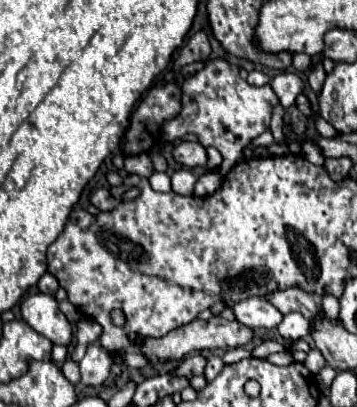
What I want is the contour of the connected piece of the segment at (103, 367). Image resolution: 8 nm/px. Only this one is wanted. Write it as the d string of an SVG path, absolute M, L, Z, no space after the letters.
M89 344L85 358L79 362L81 382L87 386L99 386L107 380L111 368L111 356L99 344Z

